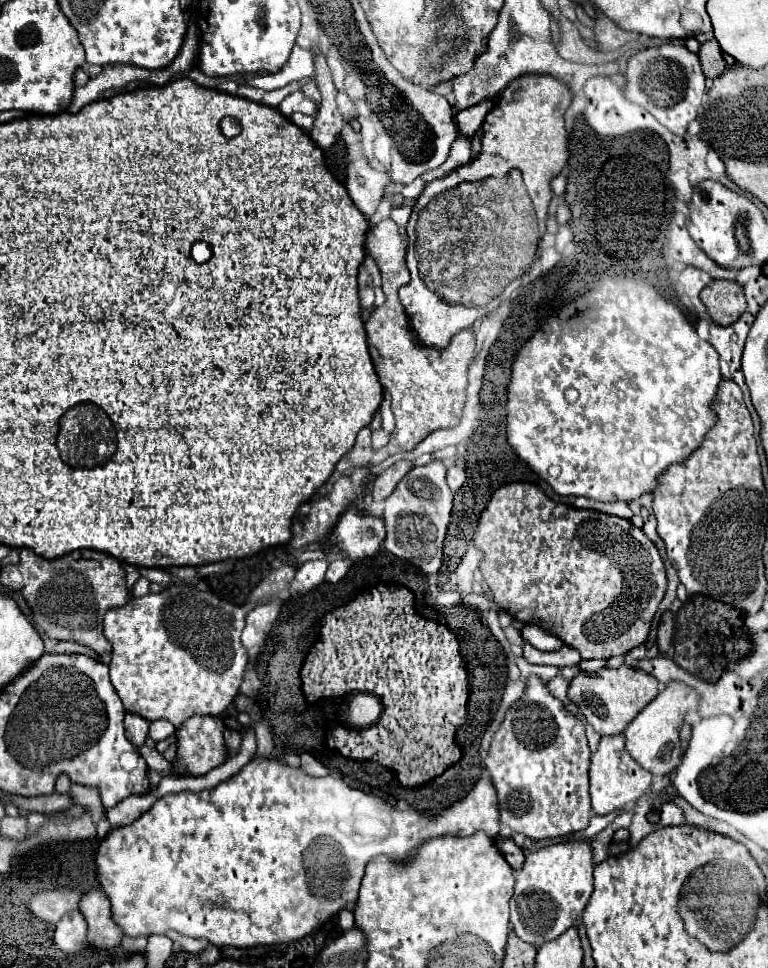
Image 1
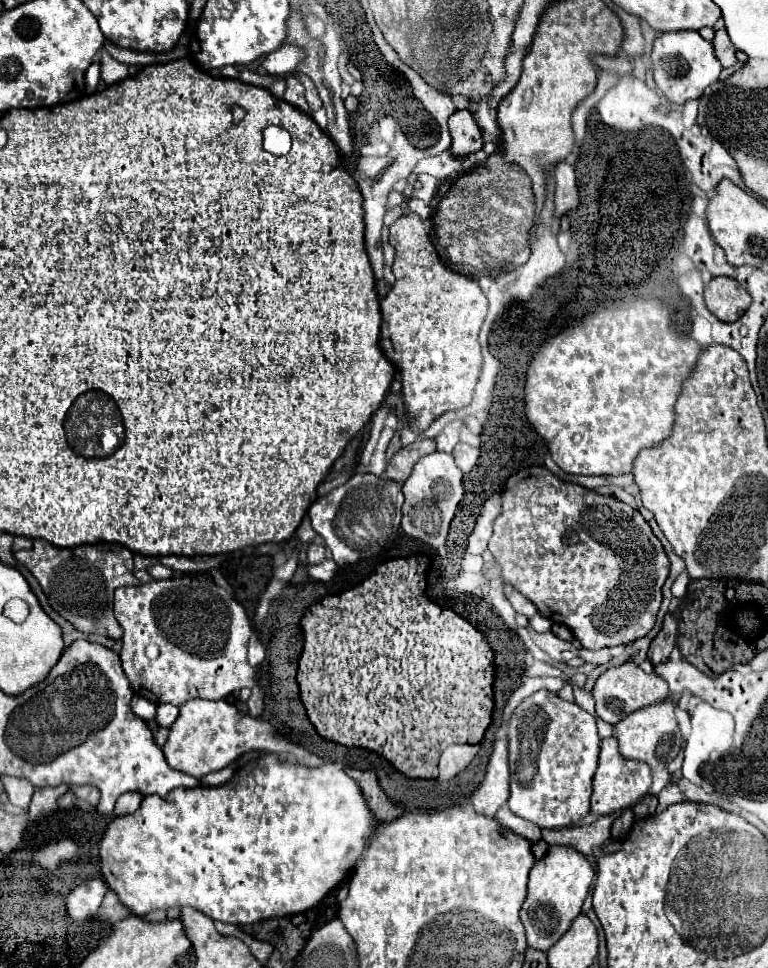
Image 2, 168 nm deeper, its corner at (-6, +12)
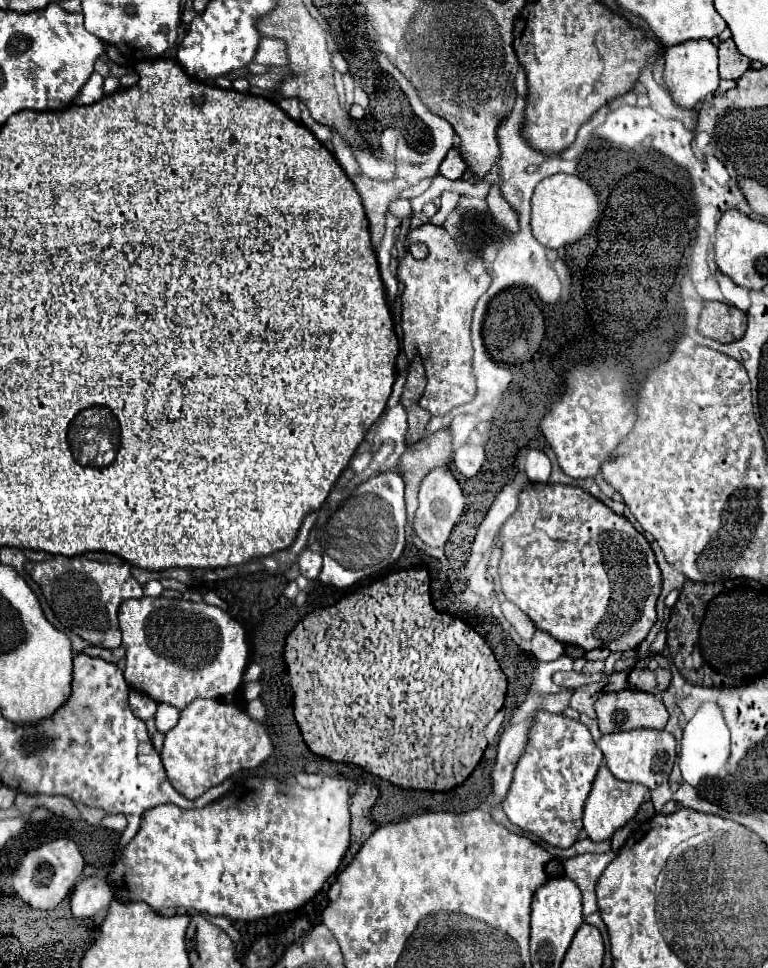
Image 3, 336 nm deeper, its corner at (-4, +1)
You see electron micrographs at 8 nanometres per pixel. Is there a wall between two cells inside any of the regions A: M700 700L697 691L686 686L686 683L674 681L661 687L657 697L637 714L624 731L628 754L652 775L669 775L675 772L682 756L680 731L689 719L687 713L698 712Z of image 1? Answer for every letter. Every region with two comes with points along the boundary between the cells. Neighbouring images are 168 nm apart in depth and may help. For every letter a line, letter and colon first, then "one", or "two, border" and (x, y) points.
A: one

